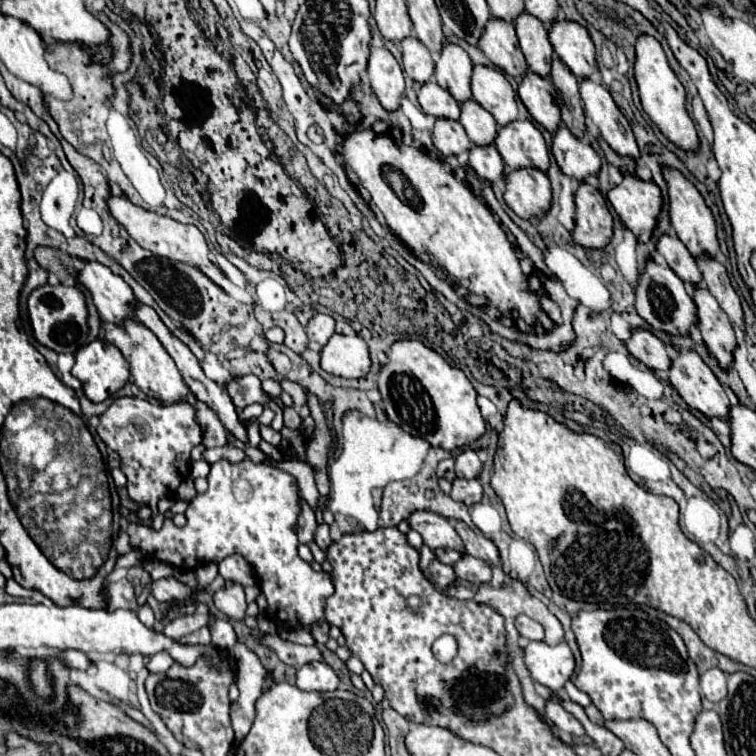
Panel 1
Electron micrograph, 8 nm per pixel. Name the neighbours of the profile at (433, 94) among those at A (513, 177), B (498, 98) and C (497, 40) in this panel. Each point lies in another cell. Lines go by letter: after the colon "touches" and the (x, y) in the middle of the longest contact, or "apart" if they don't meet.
A: apart
B: apart
C: apart

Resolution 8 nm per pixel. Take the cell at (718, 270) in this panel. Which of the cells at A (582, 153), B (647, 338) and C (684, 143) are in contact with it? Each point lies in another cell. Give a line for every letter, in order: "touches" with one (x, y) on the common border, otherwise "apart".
A: apart
B: apart
C: apart

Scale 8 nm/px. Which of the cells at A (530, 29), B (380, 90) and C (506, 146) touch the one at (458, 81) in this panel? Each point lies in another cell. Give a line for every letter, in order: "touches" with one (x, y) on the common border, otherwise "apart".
A: apart
B: apart
C: apart

